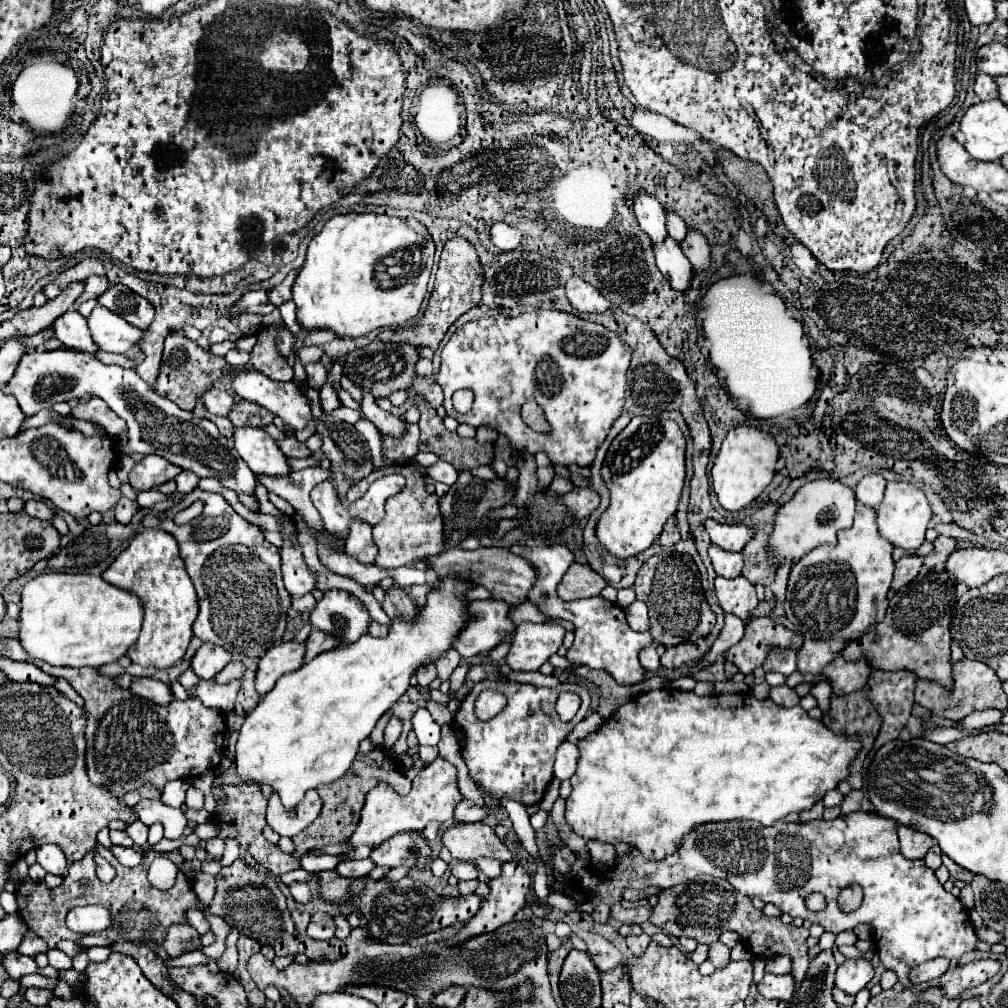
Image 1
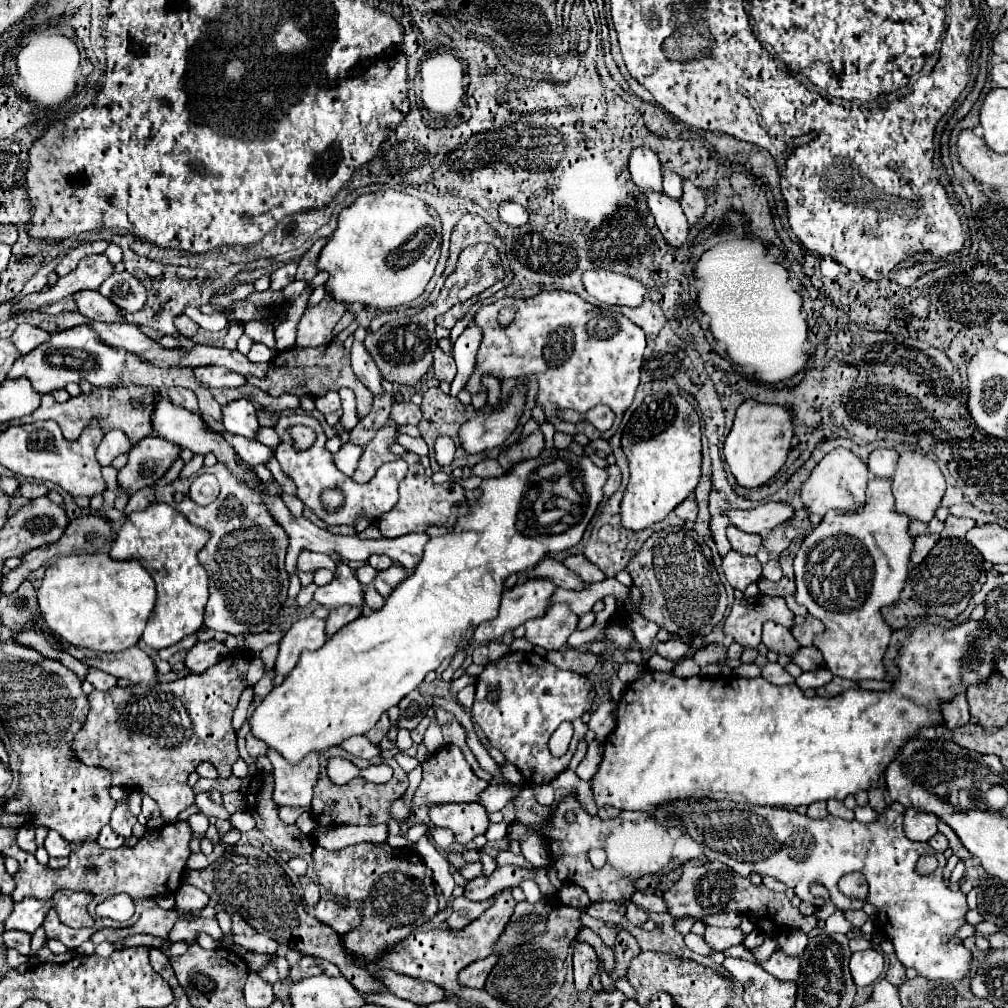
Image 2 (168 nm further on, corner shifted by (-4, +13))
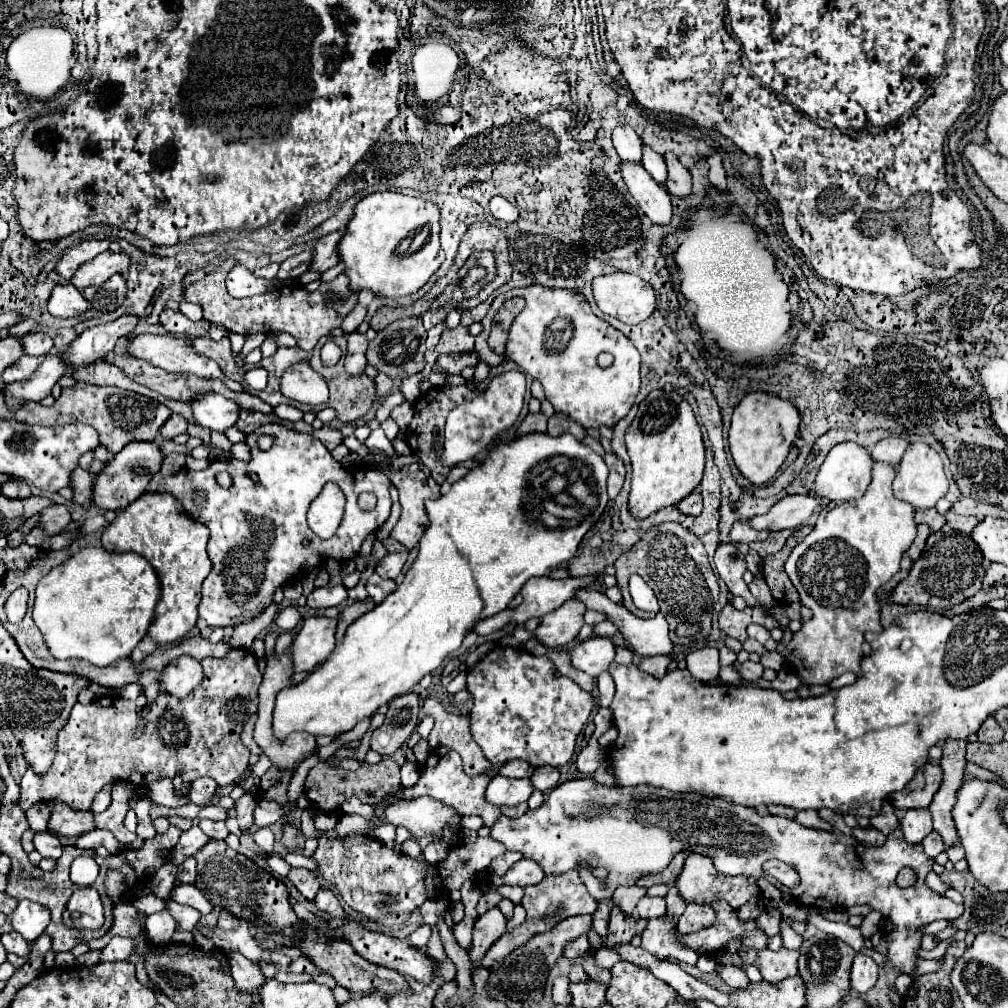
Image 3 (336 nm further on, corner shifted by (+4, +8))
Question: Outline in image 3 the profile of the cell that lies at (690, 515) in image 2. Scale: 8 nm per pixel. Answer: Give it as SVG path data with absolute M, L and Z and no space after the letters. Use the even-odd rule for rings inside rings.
M699 490L691 492L689 496L685 496L679 502L679 510L683 510L683 514L687 514L687 516L699 516L701 514L701 506L703 506L703 502L701 502Z

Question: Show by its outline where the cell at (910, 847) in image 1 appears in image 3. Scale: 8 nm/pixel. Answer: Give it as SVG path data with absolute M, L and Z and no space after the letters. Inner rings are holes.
M907 810L901 820L901 830L911 844L919 844L931 830L931 812L929 810Z

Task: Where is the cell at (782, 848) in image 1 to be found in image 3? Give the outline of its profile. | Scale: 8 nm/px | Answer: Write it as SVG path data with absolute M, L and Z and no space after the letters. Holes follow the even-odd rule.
M577 778L559 784L549 792L549 798L535 810L527 810L519 818L501 816L491 826L491 838L505 844L507 850L519 850L525 858L535 860L543 866L545 874L559 874L577 868L579 860L585 862L589 868L605 868L609 872L607 882L601 882L591 872L579 872L583 884L587 886L589 894L595 900L611 900L617 886L631 886L639 880L639 876L663 870L671 858L679 852L697 852L713 858L715 868L721 874L747 874L755 876L755 868L759 870L767 860L777 858L795 868L801 882L797 888L785 888L785 894L791 894L805 906L821 906L821 908L835 908L835 906L855 906L855 904L869 904L873 910L881 912L885 920L891 918L895 930L887 934L889 942L889 964L895 970L911 974L915 970L915 952L919 950L921 942L921 926L933 920L955 920L965 912L963 904L947 900L925 886L925 876L931 872L933 858L923 852L921 844L909 844L903 838L903 832L897 828L887 836L887 842L881 848L863 846L853 836L845 836L841 832L825 832L815 828L805 828L795 820L779 818L779 816L759 816L753 808L727 804L719 798L707 798L689 792L671 792L665 788L655 788L649 784L623 788L623 786L605 786L597 784L593 778ZM901 868L911 868L917 876L917 882L911 888L899 888L895 884L895 876Z

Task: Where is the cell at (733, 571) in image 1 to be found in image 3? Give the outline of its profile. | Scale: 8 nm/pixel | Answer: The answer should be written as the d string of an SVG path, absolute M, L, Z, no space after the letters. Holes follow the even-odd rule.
M737 520L731 528L731 540L737 544L751 544L755 540L765 540L771 532L769 530L755 530L749 526L749 520Z

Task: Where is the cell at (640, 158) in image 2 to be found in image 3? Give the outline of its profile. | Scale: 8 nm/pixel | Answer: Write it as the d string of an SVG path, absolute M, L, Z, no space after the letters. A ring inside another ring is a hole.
M621 124L613 130L613 146L621 160L641 162L641 138L629 124Z

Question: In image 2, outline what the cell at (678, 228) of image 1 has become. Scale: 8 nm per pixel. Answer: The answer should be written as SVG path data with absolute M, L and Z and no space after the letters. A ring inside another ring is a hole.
M663 171L663 191L665 191L667 197L681 201L681 197L683 197L681 177L675 177L675 173L671 173L671 171Z

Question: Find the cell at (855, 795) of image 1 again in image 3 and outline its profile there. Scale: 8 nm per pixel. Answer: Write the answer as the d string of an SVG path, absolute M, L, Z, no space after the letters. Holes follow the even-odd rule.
M855 828L855 830L853 830L853 836L855 836L861 844L865 844L865 846L883 846L883 844L885 844L885 836L883 836L879 830L875 830L875 828L867 828L867 830Z

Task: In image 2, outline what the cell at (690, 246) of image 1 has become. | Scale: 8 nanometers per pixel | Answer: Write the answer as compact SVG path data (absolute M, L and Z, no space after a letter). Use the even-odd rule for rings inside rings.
M683 181L681 207L683 207L683 213L689 221L689 225L691 227L697 225L697 221L705 213L705 193L699 193L699 189L695 189L695 185L691 185L689 181Z

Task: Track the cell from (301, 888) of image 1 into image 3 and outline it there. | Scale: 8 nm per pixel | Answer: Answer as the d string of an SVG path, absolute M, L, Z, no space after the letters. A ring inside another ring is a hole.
M273 854L273 856L267 858L267 870L269 870L273 876L277 876L277 878L285 878L285 876L289 874L291 866L289 866L283 858L279 858L277 854Z

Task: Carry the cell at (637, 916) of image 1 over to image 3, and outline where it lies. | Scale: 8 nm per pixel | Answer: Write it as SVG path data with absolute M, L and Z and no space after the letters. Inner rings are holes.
M641 898L637 908L635 908L635 914L639 918L659 918L665 914L665 900L663 898Z

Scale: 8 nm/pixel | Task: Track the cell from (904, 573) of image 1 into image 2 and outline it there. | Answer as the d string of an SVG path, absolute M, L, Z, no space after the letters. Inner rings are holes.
M919 535L919 537L915 537L913 551L911 551L911 563L919 565L927 557L927 553L935 547L935 543L937 543L937 539L931 537L931 535Z

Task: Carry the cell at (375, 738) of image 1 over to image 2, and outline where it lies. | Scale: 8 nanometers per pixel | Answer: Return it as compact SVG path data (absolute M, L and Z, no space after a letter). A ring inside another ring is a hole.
M385 712L381 715L379 721L375 725L373 729L368 731L365 736L371 743L375 743L375 745L379 745L379 741L383 739L383 737L389 731L389 717L388 714Z

